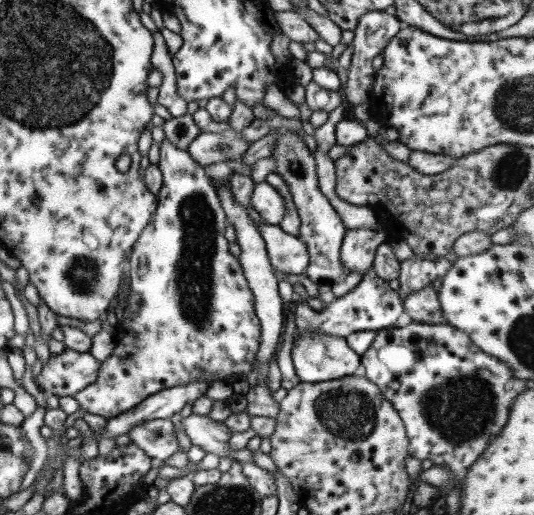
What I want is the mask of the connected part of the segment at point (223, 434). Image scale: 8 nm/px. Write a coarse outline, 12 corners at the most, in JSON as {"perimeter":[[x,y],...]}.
{"perimeter":[[208,415],[181,423],[192,445],[240,464],[254,463],[251,450],[228,448],[233,432]]}

